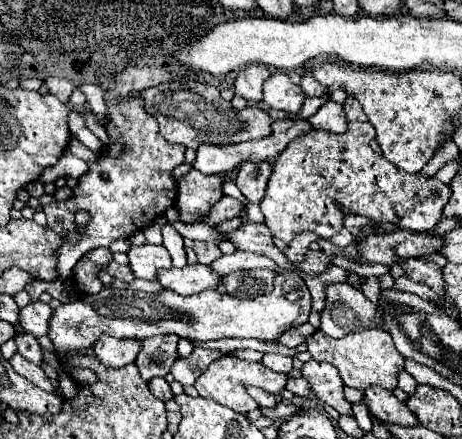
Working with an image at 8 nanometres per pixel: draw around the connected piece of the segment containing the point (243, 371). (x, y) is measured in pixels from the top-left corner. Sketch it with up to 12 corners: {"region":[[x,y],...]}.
{"region":[[221,356],[195,380],[199,396],[247,414],[247,386],[271,394],[287,374],[261,362]]}

